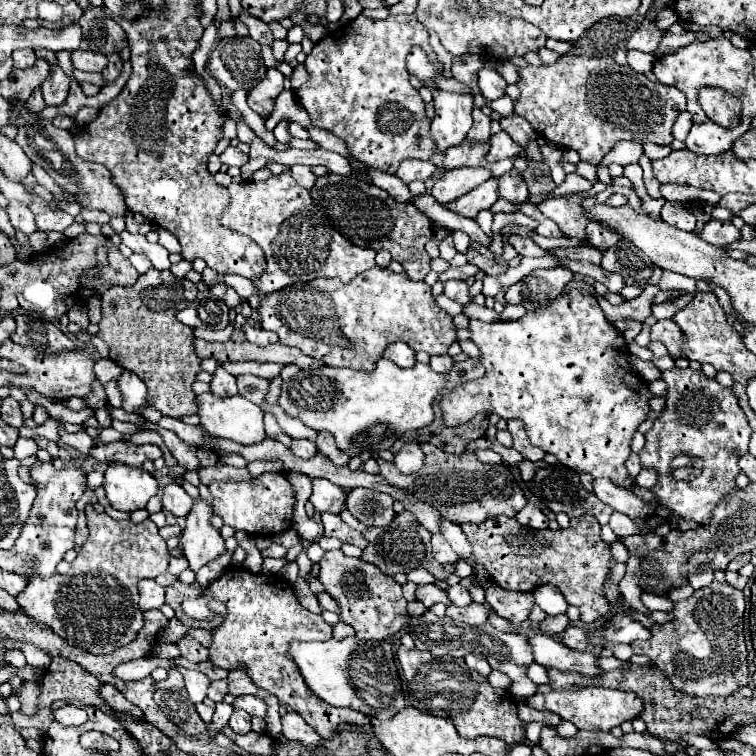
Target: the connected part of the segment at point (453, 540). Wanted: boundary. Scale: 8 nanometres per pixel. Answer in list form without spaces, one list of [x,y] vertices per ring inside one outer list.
[[[442,518],[442,520],[440,520],[440,532],[442,532],[442,536],[450,542],[450,546],[454,548],[454,552],[458,552],[460,556],[472,558],[472,554],[470,554],[472,546],[468,544],[468,540],[466,540],[466,536],[464,536],[464,532],[460,530],[458,524],[452,524],[452,522],[448,522],[448,520]]]

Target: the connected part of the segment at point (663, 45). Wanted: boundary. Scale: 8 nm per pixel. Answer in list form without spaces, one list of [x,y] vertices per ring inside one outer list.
[[[686,32],[686,34],[682,34],[682,36],[674,36],[674,34],[670,34],[670,36],[664,36],[664,40],[660,42],[660,46],[658,46],[658,54],[672,54],[672,52],[676,52],[678,48],[684,48],[684,46],[688,46],[688,44],[692,44],[692,42],[706,42],[706,40],[710,40],[710,36],[708,34],[694,34],[694,32]]]

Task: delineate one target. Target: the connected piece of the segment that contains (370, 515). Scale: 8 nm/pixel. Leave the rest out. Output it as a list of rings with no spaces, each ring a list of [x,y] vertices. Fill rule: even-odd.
[[[354,488],[346,498],[346,508],[362,524],[368,526],[388,526],[394,518],[392,498],[388,494],[372,492],[368,488]]]

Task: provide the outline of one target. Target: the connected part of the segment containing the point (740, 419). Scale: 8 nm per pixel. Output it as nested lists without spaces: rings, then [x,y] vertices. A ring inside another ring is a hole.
[[[672,368],[662,372],[662,380],[668,384],[666,410],[654,422],[654,428],[646,432],[646,446],[640,452],[640,460],[644,468],[656,468],[660,474],[658,484],[652,488],[660,498],[660,504],[686,520],[706,524],[720,498],[736,486],[734,478],[740,472],[738,460],[748,452],[752,430],[732,390],[706,378],[702,372],[692,368]],[[682,452],[696,454],[704,460],[704,470],[694,478],[694,482],[672,480],[670,462]]]

